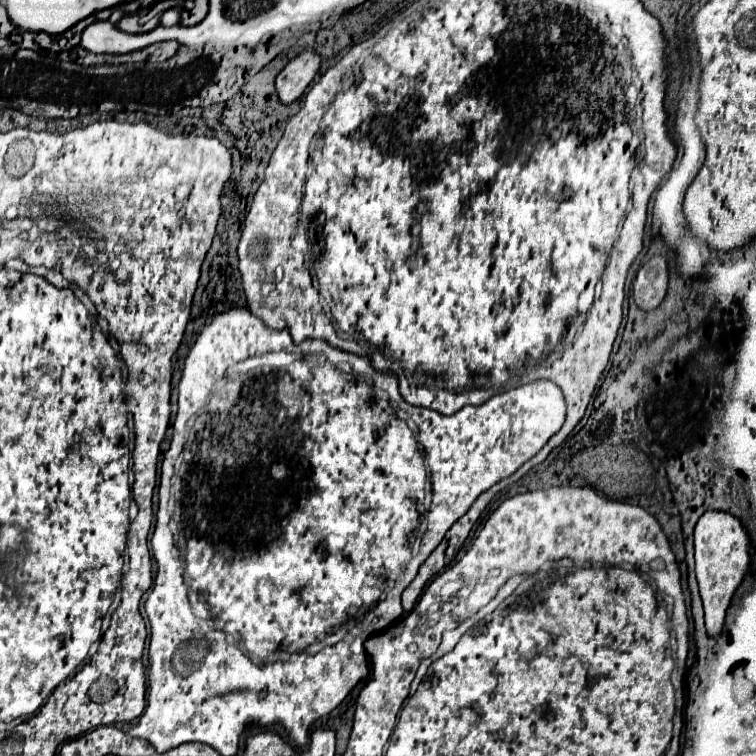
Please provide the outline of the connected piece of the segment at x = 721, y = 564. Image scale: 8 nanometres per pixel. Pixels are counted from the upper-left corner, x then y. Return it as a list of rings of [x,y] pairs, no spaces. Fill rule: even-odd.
[[[706,511],[694,531],[694,547],[696,547],[696,577],[700,585],[700,595],[704,601],[706,613],[706,631],[710,637],[722,633],[726,611],[730,607],[732,595],[738,585],[744,581],[750,569],[750,535],[744,529],[742,521],[728,511]]]

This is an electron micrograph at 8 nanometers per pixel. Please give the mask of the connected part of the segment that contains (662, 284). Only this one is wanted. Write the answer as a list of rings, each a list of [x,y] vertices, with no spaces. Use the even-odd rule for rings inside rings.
[[[656,255],[648,263],[644,263],[636,275],[632,287],[634,303],[642,311],[652,311],[662,303],[666,287],[668,287],[668,265],[662,255]]]

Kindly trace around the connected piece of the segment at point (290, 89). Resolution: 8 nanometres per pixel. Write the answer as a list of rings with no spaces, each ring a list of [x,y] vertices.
[[[304,51],[296,55],[276,77],[276,93],[282,105],[290,105],[302,97],[310,81],[316,77],[320,67],[320,57],[316,53]]]

